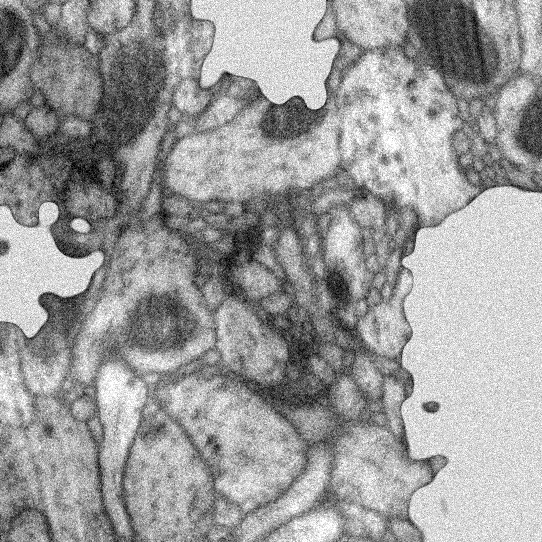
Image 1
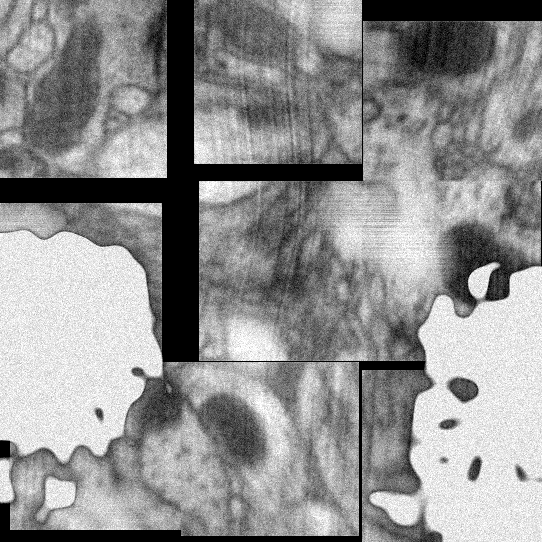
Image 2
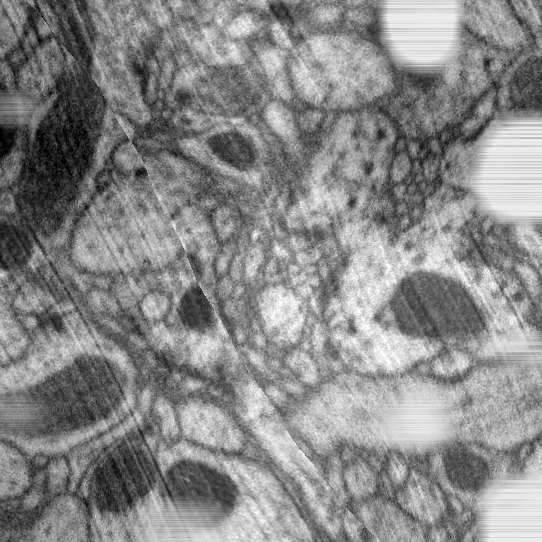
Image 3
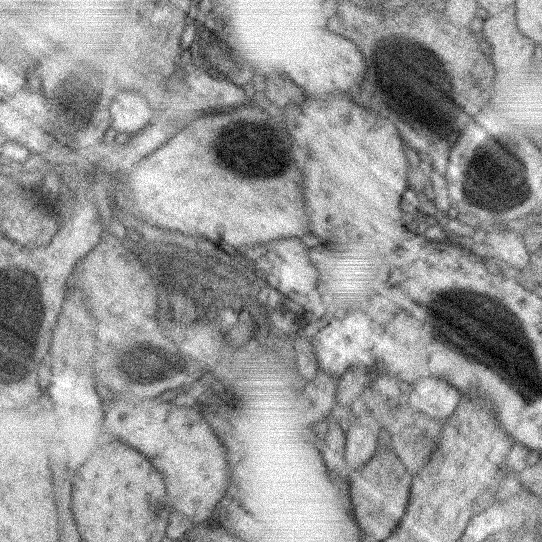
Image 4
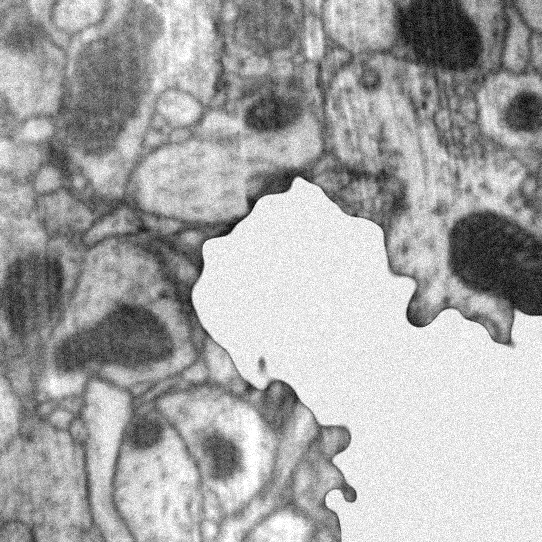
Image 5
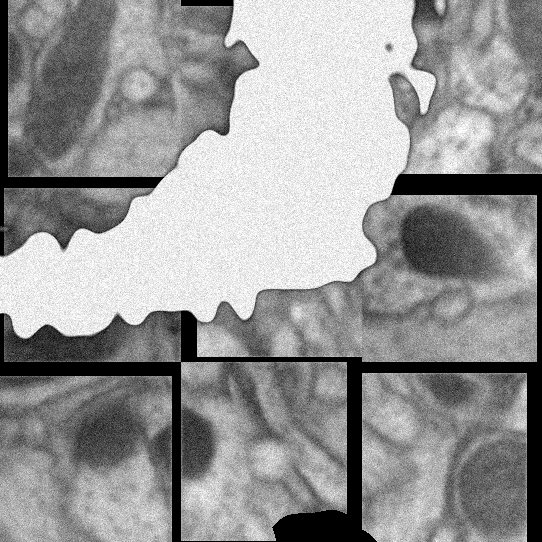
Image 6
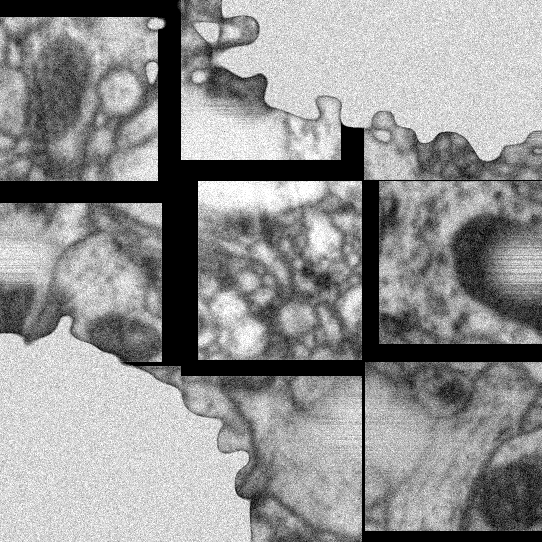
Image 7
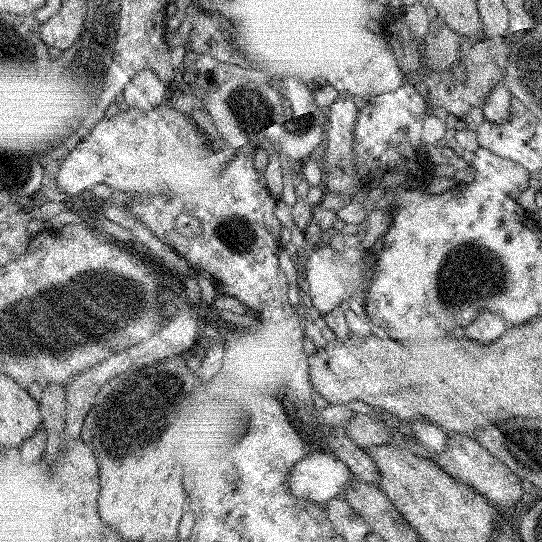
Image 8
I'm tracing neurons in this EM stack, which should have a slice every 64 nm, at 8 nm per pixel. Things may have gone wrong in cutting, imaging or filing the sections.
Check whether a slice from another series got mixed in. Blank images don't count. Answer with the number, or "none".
none

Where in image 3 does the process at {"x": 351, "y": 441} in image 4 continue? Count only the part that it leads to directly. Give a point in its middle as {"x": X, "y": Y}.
{"x": 361, "y": 480}

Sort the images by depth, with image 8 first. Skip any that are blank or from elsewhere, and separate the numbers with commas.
8, 3, 6, 2, 5, 1, 7, 4

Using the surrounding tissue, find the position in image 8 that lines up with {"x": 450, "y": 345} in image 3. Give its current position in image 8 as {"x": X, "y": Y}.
{"x": 483, "y": 312}

